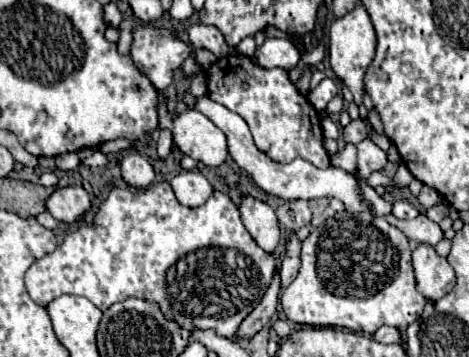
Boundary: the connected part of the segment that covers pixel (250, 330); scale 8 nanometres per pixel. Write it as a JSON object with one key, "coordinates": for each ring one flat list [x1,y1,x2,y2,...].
{"coordinates":[[280,270,274,272,274,278,272,278,262,302,248,314,244,324,240,324,238,336,242,336,242,338,254,336,266,324,270,324,270,318,272,318,272,314,276,312,276,306,278,306,278,292,280,292]]}

